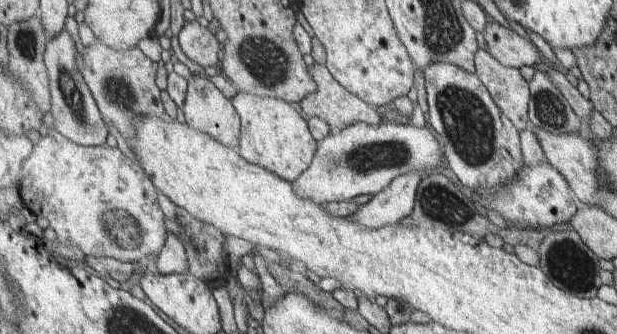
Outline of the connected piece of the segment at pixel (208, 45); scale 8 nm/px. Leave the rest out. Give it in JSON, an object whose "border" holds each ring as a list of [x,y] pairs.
{"border":[[[189,16],[178,37],[184,53],[191,60],[203,68],[220,68],[225,45],[217,39],[215,26]]]}

